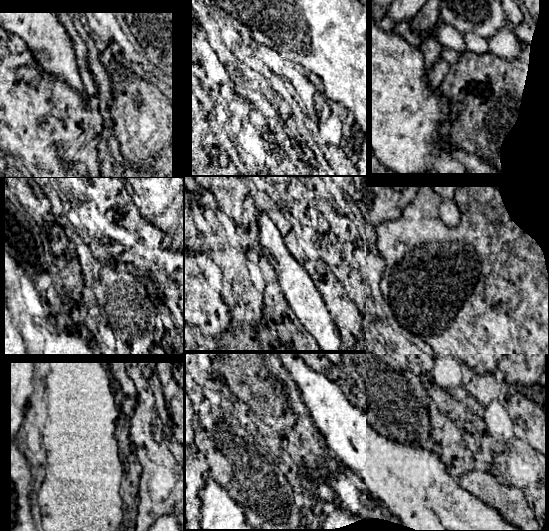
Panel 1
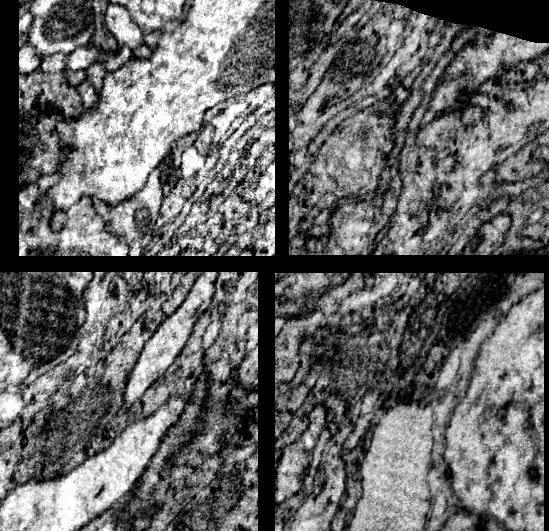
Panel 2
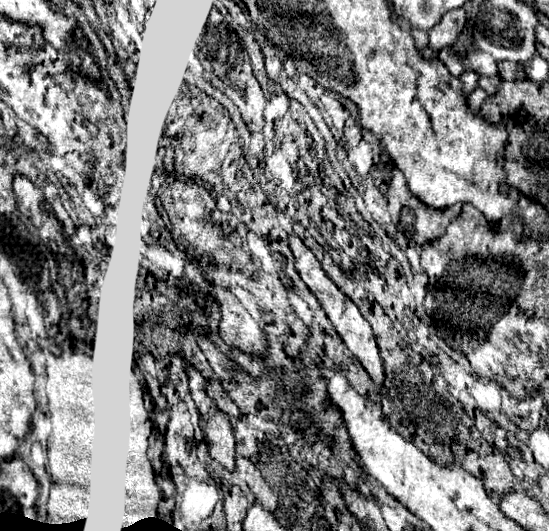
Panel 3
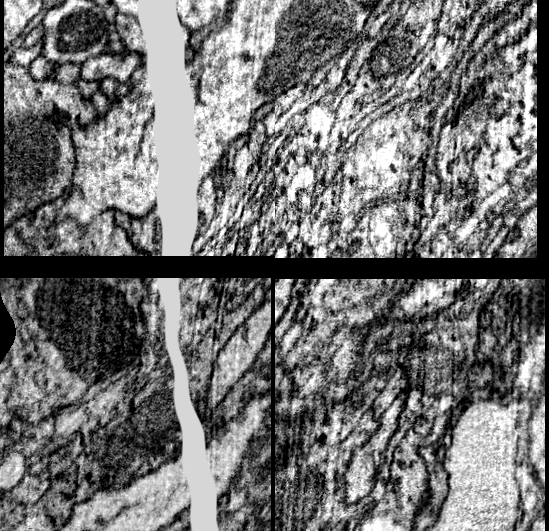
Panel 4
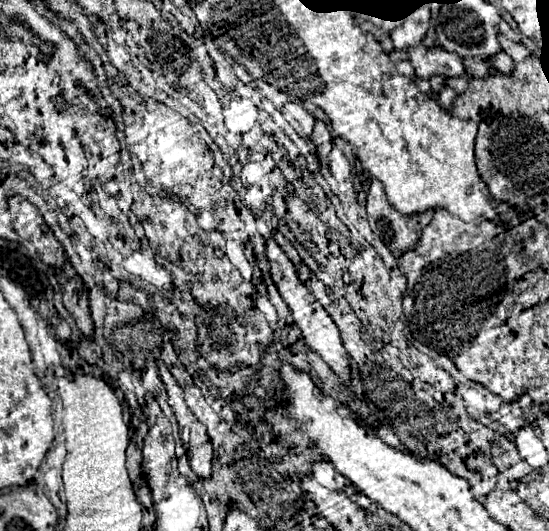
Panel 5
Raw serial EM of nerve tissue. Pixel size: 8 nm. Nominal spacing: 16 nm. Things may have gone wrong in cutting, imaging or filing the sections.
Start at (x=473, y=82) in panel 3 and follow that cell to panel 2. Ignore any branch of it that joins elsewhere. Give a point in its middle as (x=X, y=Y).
(x=95, y=73)

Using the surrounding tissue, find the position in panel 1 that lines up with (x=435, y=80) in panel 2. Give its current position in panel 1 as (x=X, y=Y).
(x=72, y=41)

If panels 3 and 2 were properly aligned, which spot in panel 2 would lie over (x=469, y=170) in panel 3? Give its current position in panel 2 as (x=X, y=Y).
(x=89, y=165)

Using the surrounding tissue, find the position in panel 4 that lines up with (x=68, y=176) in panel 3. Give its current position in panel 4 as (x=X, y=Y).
(x=494, y=203)

